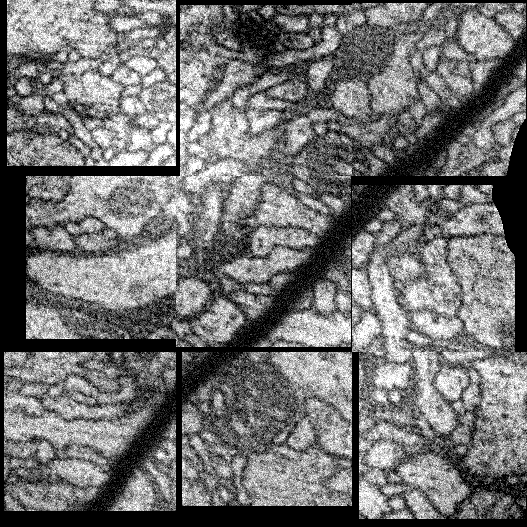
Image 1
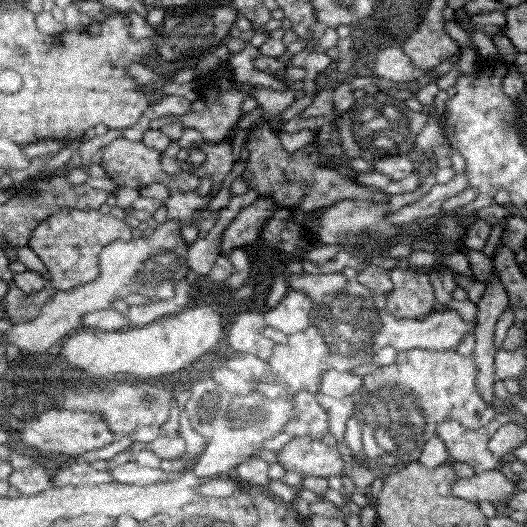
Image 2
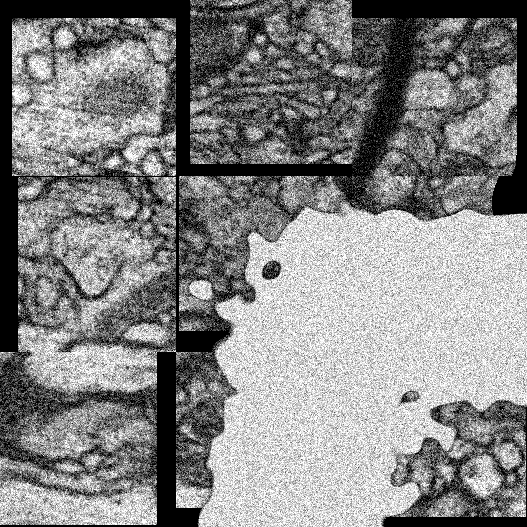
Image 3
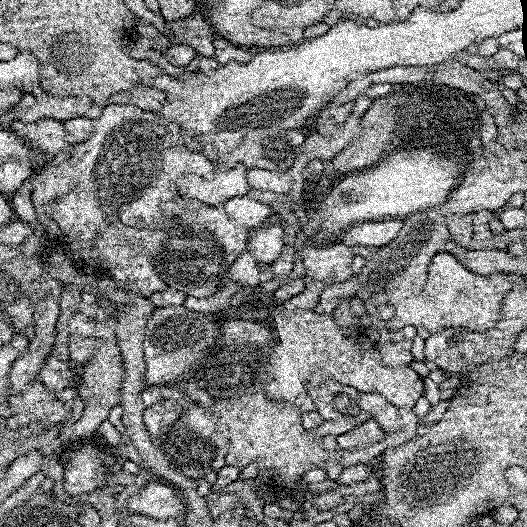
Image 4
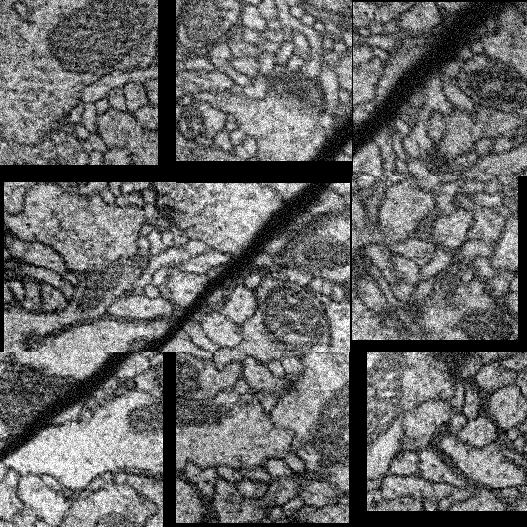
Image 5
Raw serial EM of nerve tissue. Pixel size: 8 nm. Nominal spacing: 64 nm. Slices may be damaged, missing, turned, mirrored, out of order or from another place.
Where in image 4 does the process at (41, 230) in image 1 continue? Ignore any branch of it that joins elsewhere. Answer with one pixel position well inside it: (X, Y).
(372, 233)

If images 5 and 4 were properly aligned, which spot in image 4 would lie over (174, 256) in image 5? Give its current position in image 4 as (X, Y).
(345, 289)

